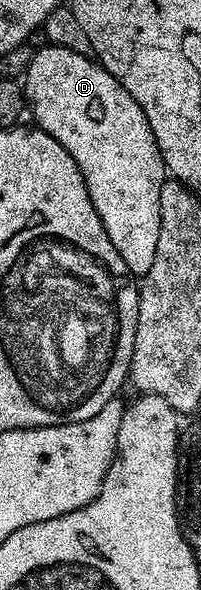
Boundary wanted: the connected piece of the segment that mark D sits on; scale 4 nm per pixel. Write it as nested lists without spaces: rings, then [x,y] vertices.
[[[41,44],[30,59],[29,67],[22,76],[27,108],[30,110],[35,124],[46,135],[50,135],[78,163],[78,171],[82,171],[82,179],[88,188],[90,199],[94,203],[94,211],[102,219],[102,227],[106,227],[106,235],[110,235],[110,243],[122,255],[122,263],[126,263],[128,272],[133,278],[143,279],[154,263],[154,255],[158,251],[159,196],[166,180],[164,160],[158,151],[158,143],[154,139],[154,131],[150,131],[150,123],[146,123],[146,115],[138,103],[100,66],[99,61],[91,56],[83,57],[66,47]]]

